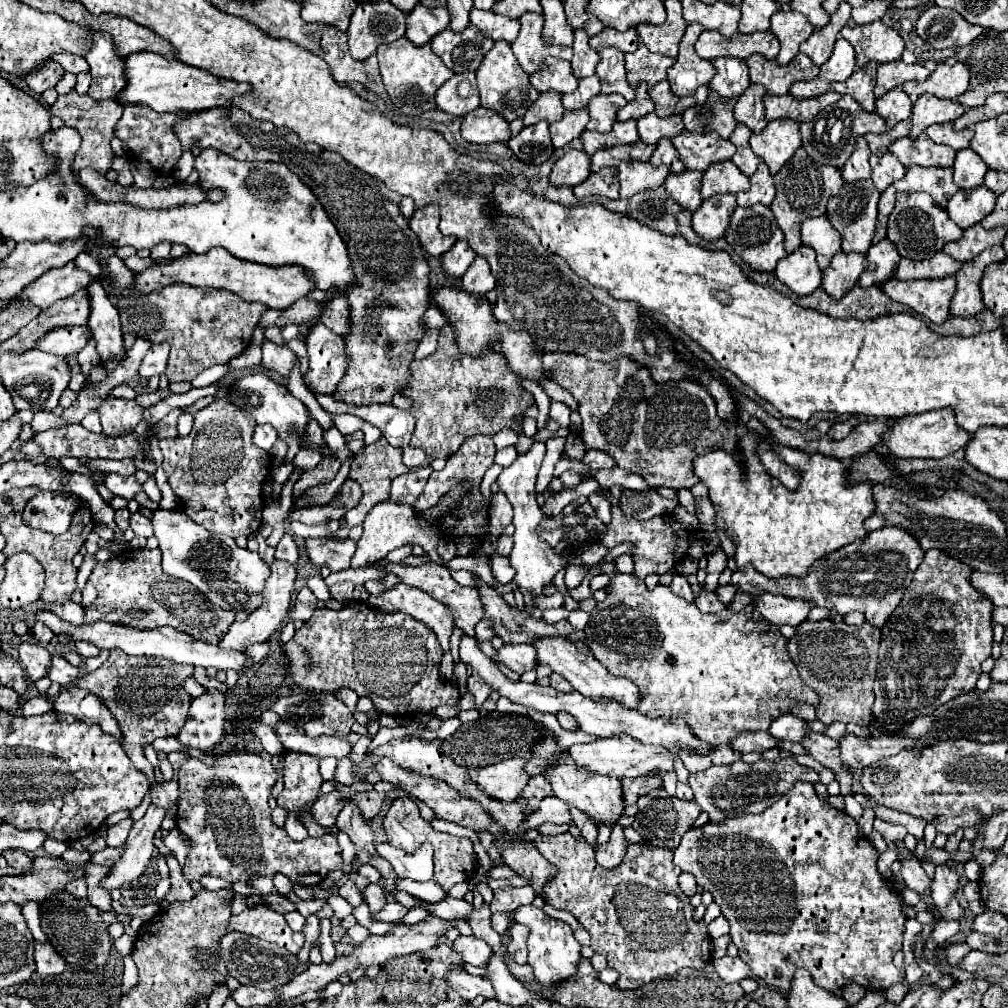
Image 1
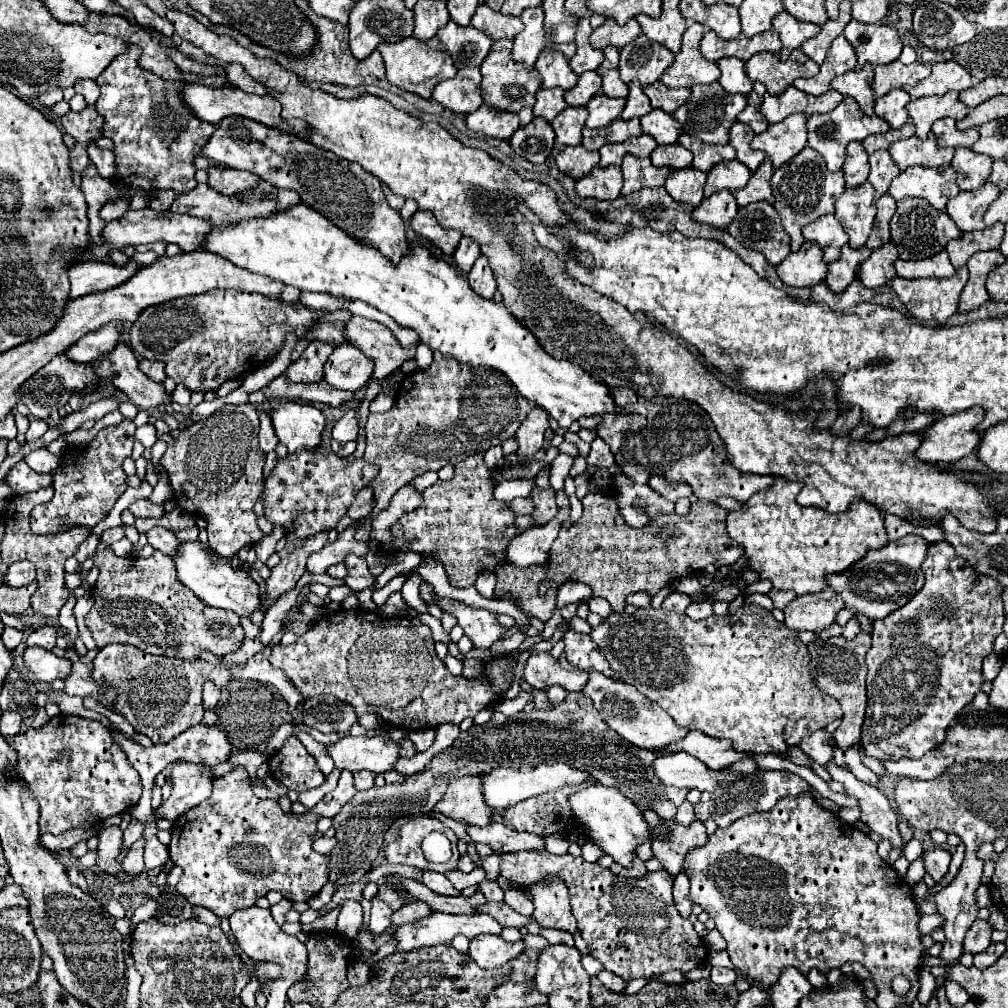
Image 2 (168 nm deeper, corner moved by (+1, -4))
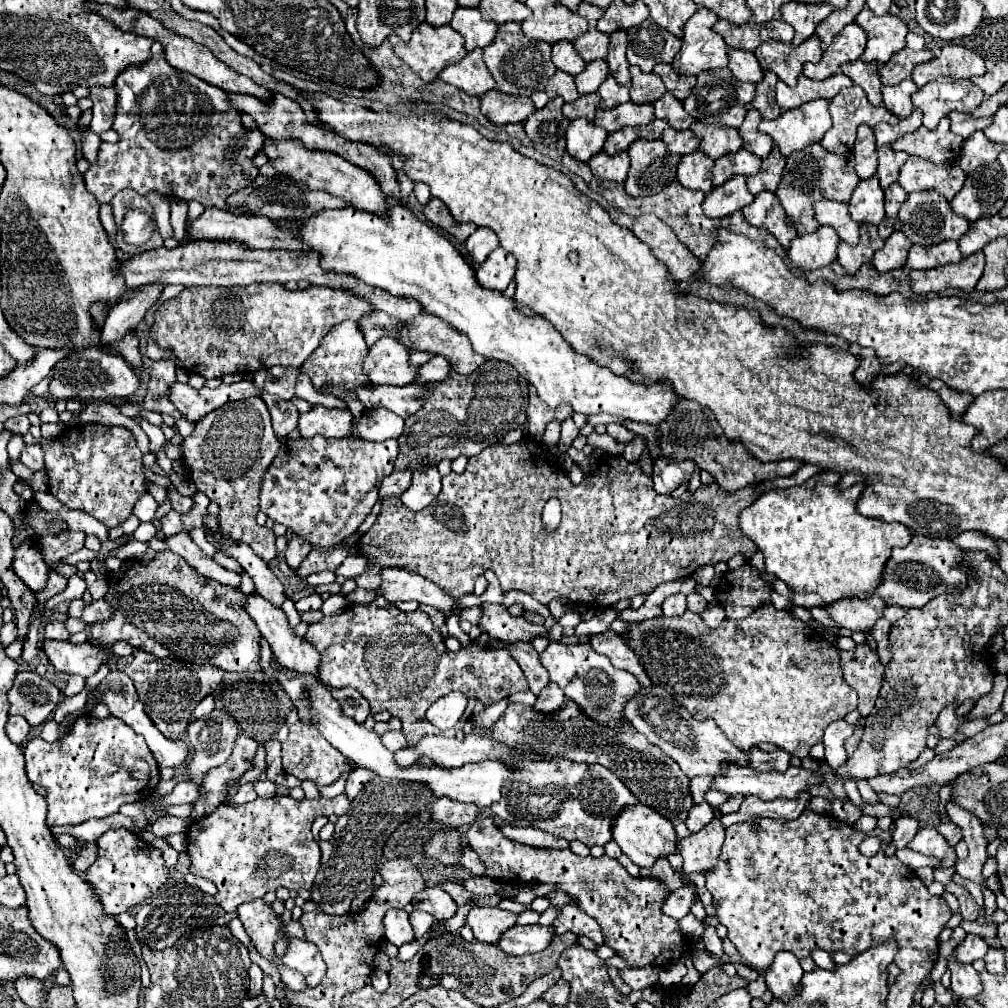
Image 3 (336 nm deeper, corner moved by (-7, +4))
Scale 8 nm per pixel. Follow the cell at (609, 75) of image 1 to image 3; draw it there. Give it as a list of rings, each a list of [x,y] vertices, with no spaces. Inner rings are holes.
[[[616,31],[610,35],[610,47],[608,47],[608,65],[610,65],[610,75],[616,79],[618,85],[628,85],[630,83],[630,71],[628,71],[628,61],[626,61],[626,33]]]

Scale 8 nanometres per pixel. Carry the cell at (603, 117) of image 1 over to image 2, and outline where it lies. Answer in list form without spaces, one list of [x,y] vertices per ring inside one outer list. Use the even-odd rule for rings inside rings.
[[[596,93],[596,97],[592,97],[592,101],[586,105],[586,109],[590,113],[586,119],[586,127],[590,127],[590,129],[606,127],[616,117],[620,117],[624,103],[626,103],[624,99],[612,99],[604,93]]]

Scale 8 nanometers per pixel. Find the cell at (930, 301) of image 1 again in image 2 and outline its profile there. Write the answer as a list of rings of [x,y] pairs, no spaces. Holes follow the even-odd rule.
[[[968,267],[956,269],[956,273],[948,279],[892,279],[892,287],[898,293],[898,299],[908,307],[908,311],[916,319],[936,319],[938,323],[944,323],[948,317],[952,317],[958,309],[958,299],[968,281]]]

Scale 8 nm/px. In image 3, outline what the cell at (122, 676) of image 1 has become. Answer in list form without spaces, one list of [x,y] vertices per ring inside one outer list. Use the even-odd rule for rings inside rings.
[[[136,647],[132,655],[126,657],[118,657],[116,667],[120,671],[124,671],[136,685],[138,691],[138,699],[144,705],[148,717],[152,719],[152,723],[160,729],[160,733],[168,739],[180,739],[186,733],[186,727],[190,723],[190,715],[194,711],[194,707],[210,693],[216,691],[216,687],[222,683],[222,677],[228,673],[216,665],[196,665],[196,663],[188,663],[188,661],[180,661],[174,657],[166,657],[166,659],[158,659],[152,653],[144,651],[142,647]]]

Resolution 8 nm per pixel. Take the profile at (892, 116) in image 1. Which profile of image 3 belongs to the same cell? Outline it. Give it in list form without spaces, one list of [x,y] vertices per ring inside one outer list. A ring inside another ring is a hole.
[[[904,79],[898,85],[892,87],[882,87],[882,99],[884,107],[896,113],[898,117],[908,117],[914,111],[914,105],[910,101],[910,95],[916,93],[918,87],[912,79]]]

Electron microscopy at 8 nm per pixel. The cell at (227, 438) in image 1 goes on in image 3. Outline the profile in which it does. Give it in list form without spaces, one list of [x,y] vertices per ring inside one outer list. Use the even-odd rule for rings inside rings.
[[[250,397],[222,405],[200,419],[192,435],[188,435],[180,447],[182,461],[186,463],[188,475],[196,489],[220,505],[220,533],[248,543],[258,557],[270,563],[278,555],[274,545],[276,535],[272,529],[260,527],[256,523],[256,515],[260,511],[258,501],[262,477],[278,453],[280,441],[272,433],[266,403],[260,397]]]

